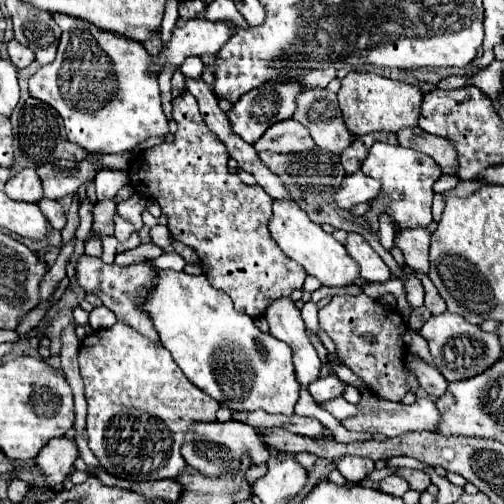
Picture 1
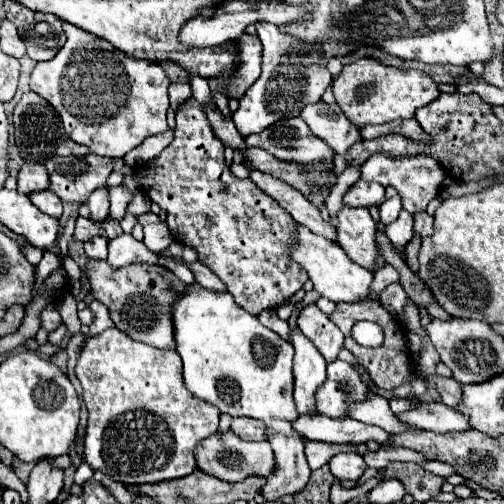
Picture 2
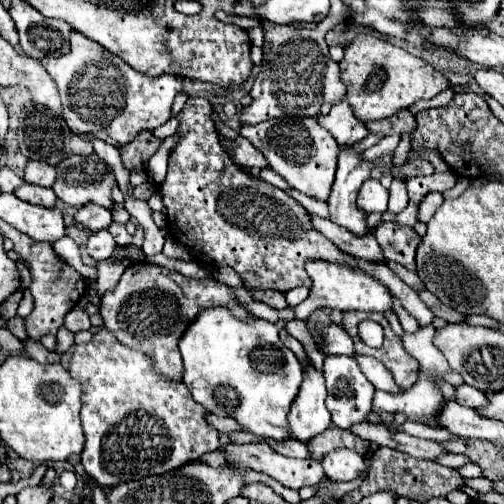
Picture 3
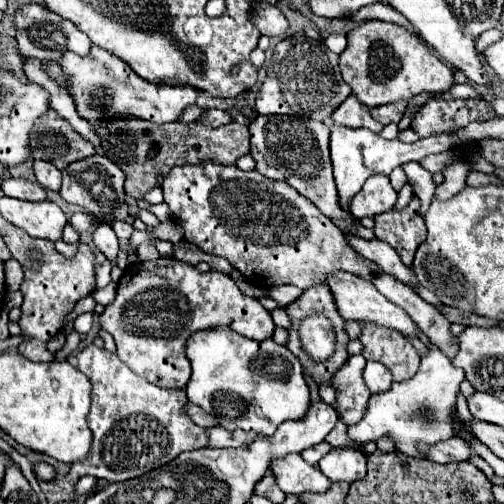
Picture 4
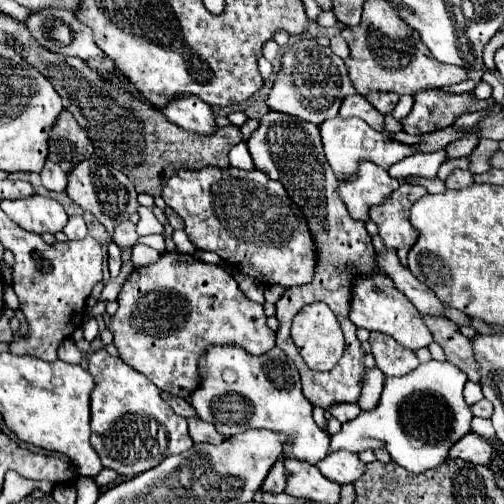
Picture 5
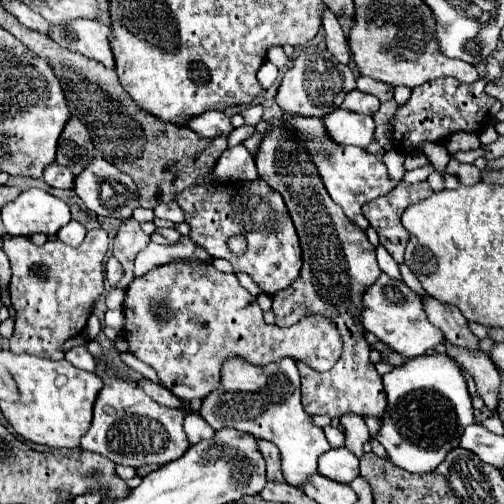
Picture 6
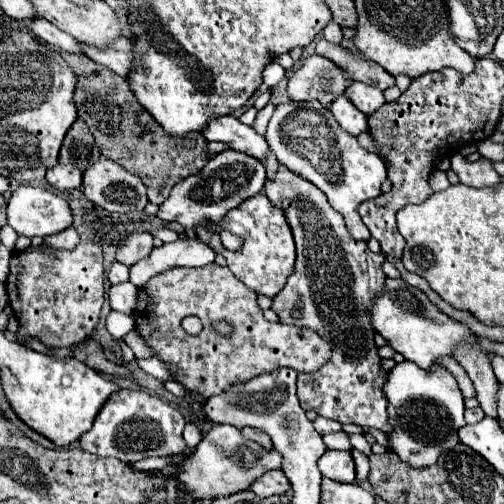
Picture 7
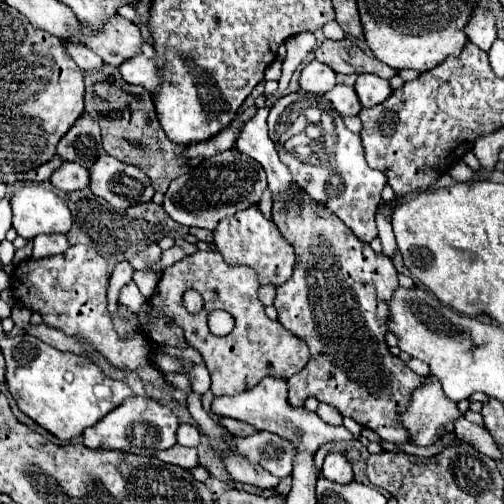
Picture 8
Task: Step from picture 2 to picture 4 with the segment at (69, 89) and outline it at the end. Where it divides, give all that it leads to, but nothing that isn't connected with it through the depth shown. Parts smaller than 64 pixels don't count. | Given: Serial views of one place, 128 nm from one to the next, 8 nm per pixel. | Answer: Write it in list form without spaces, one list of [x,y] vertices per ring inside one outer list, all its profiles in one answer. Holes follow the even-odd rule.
[[[92,46],[88,56],[78,56],[72,52],[66,52],[58,64],[62,66],[66,74],[66,84],[70,88],[70,94],[74,98],[76,110],[82,118],[90,122],[102,122],[104,118],[112,116],[138,116],[156,124],[176,122],[184,110],[198,100],[198,90],[190,86],[166,86],[166,84],[150,84],[136,76],[132,68],[120,60],[118,56]]]

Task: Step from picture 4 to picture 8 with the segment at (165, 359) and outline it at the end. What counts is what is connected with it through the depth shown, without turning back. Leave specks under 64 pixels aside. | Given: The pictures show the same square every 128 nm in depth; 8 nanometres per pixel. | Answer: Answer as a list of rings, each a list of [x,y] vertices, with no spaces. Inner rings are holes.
[[[196,252],[184,260],[164,268],[156,292],[152,294],[152,304],[156,304],[164,314],[168,314],[186,334],[186,340],[196,348],[212,376],[214,396],[240,394],[260,384],[266,376],[276,376],[288,380],[298,374],[310,358],[308,346],[290,334],[278,320],[270,320],[264,314],[264,304],[258,298],[260,280],[252,268],[230,266],[218,252]],[[192,288],[204,298],[204,308],[198,314],[188,314],[182,306],[182,294]],[[212,310],[226,310],[236,320],[234,330],[228,336],[214,336],[208,330],[208,314]]]

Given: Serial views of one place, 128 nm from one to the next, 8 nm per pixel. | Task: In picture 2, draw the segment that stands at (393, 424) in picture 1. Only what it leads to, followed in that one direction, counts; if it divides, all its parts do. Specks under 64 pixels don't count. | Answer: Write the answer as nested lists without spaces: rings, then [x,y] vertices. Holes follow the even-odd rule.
[[[424,402],[416,408],[410,408],[406,414],[400,414],[398,418],[410,426],[438,434],[472,430],[472,424],[468,424],[468,416],[442,402]]]

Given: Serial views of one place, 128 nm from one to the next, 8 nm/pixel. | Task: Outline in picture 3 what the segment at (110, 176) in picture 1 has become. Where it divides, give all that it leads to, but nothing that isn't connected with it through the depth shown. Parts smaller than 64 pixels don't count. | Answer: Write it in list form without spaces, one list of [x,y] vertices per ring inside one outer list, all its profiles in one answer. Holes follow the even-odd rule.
[[[86,204],[84,208],[80,208],[76,212],[74,220],[76,220],[76,224],[80,224],[80,226],[92,230],[92,232],[96,232],[96,230],[108,228],[108,224],[112,222],[112,214],[106,208],[98,206],[98,204]]]

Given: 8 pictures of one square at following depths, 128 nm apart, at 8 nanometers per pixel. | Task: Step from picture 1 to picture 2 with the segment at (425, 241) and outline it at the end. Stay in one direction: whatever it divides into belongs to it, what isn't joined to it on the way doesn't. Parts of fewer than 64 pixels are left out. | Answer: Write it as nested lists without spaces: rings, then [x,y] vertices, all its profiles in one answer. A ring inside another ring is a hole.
[[[418,212],[414,216],[414,232],[420,234],[420,236],[430,236],[432,224],[434,224],[434,218],[428,212]]]

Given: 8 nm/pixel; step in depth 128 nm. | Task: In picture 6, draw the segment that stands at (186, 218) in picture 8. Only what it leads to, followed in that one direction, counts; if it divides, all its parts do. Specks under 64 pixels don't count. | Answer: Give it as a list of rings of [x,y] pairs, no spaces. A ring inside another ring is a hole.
[[[242,144],[234,146],[234,148],[226,148],[210,174],[212,184],[252,182],[256,178],[260,178],[260,176],[256,172],[254,156]],[[172,200],[170,204],[158,204],[154,208],[154,214],[156,214],[156,218],[164,218],[170,222],[186,222],[184,210],[176,204],[176,200]]]

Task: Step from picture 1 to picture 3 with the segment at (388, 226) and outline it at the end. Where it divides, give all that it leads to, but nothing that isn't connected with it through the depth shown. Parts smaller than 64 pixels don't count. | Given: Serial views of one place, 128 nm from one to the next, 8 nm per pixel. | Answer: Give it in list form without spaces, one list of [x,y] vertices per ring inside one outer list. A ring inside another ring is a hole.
[[[392,180],[392,186],[389,188],[388,210],[392,212],[402,212],[408,205],[408,194],[405,182],[402,180]]]

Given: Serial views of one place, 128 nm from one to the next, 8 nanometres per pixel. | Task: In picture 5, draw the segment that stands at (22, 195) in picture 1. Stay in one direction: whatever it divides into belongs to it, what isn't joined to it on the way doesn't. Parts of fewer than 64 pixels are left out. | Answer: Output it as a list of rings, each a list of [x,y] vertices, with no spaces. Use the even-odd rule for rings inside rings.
[[[46,162],[44,170],[40,172],[42,176],[42,184],[44,188],[48,190],[54,190],[54,192],[64,192],[66,190],[66,184],[68,184],[68,174],[54,162]]]

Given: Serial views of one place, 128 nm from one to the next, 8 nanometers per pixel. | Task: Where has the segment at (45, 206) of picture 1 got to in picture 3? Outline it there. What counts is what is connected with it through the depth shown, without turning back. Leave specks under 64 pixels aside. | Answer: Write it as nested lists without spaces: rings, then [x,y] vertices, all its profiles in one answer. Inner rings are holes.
[[[24,182],[22,186],[18,186],[14,190],[14,194],[24,200],[24,202],[30,202],[30,204],[38,204],[38,206],[46,206],[46,208],[52,208],[54,202],[56,202],[56,194],[52,188],[44,188],[44,186],[34,186],[34,184],[28,184]]]

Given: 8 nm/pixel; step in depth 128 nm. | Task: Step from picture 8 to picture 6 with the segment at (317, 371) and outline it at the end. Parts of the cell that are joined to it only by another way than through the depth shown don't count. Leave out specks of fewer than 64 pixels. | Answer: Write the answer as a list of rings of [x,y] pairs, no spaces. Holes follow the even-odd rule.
[[[272,122],[272,132],[258,150],[256,166],[260,178],[282,194],[302,248],[300,276],[286,290],[272,296],[276,324],[292,326],[302,316],[320,314],[336,322],[344,342],[340,360],[328,372],[316,372],[303,362],[296,362],[301,378],[302,406],[308,414],[326,414],[330,418],[342,418],[346,414],[380,418],[386,410],[386,394],[382,390],[382,378],[370,362],[370,346],[364,338],[366,330],[360,320],[362,296],[380,276],[376,250],[366,234],[332,202],[314,164],[308,160],[306,150],[296,144],[292,132],[280,128],[280,122]]]

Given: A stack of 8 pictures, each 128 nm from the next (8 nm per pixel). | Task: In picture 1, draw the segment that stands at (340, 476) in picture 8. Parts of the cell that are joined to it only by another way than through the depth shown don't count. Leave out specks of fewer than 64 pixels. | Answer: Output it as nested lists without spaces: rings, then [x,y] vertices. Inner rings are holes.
[[[344,456],[338,460],[336,468],[348,482],[356,484],[356,482],[362,482],[374,470],[374,462],[360,456]]]

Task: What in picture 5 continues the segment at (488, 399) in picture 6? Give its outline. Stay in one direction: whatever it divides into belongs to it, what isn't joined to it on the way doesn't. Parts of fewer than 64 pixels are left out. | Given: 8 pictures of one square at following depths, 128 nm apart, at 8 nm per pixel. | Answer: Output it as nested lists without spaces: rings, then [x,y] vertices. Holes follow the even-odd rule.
[[[424,316],[424,322],[432,330],[434,342],[438,342],[444,348],[446,360],[458,366],[470,382],[480,384],[480,364],[476,364],[472,342],[460,334],[458,324],[438,316]]]

